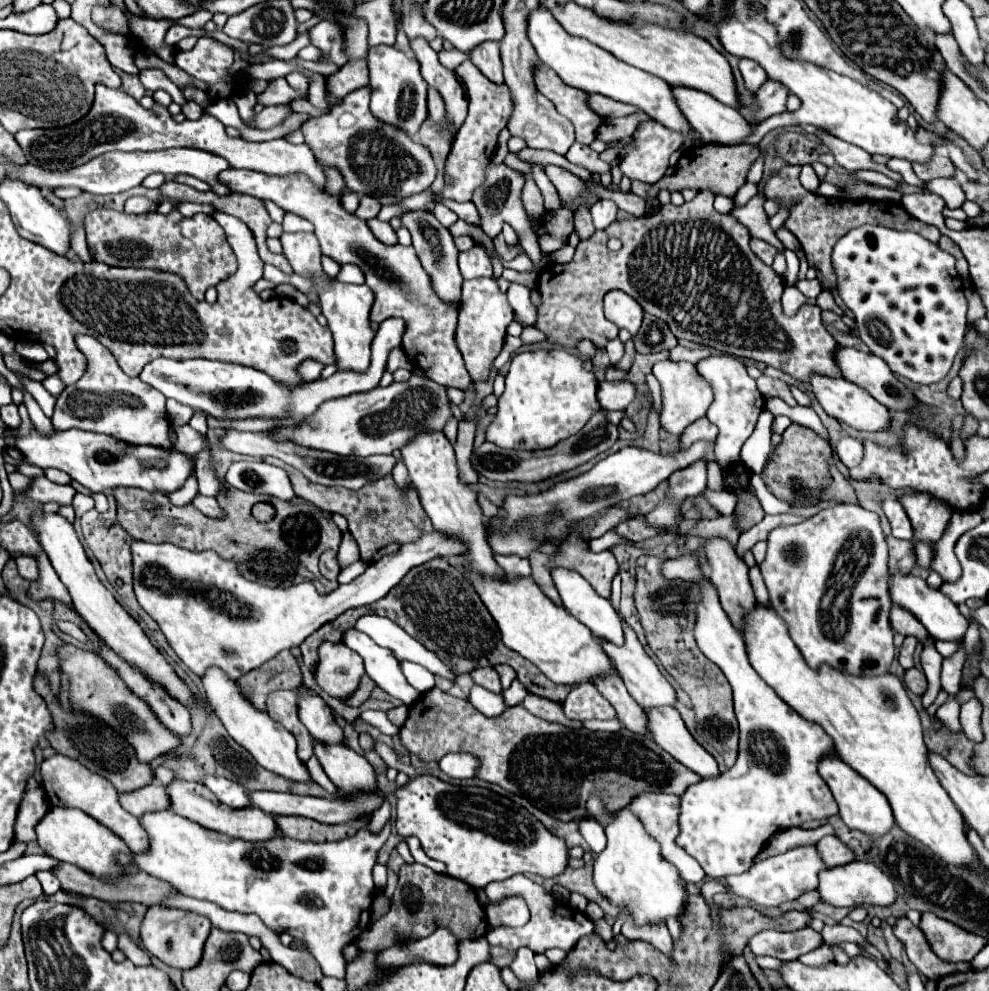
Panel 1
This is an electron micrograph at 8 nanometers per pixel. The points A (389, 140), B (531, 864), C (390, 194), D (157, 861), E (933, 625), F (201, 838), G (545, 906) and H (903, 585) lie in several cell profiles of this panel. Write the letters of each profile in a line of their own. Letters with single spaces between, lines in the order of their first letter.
A C
B
D F
E H
G

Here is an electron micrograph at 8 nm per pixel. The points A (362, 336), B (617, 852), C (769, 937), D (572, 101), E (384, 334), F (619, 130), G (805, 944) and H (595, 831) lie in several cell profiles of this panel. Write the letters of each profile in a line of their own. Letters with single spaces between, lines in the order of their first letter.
A
B
C G
D
E
F
H

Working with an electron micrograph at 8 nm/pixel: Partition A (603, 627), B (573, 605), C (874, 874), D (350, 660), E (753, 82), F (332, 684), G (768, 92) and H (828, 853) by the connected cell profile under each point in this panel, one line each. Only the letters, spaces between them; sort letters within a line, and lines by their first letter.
A B
C
D F
E
G
H

